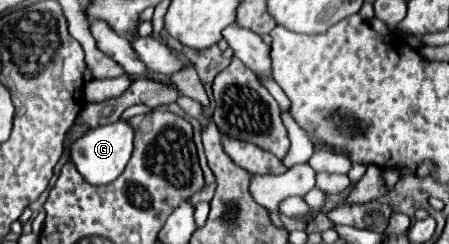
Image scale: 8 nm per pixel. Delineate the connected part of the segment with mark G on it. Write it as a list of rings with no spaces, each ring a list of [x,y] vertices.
[[[118,120],[108,126],[90,128],[88,132],[84,132],[80,138],[76,138],[70,144],[70,162],[74,164],[74,168],[80,172],[80,176],[86,182],[108,184],[116,180],[122,174],[124,166],[128,164],[132,154],[132,138],[134,138],[134,132],[124,120]]]

